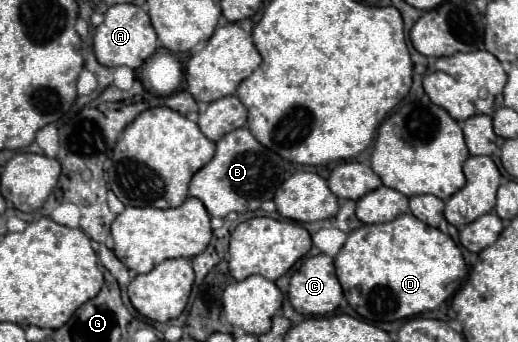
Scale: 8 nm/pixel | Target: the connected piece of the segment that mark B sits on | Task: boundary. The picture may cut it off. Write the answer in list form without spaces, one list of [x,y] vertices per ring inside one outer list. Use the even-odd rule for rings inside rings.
[[[246,126],[236,128],[216,142],[214,158],[194,174],[190,182],[190,196],[204,202],[210,216],[226,218],[230,212],[258,210],[264,200],[272,200],[274,192],[286,180],[286,162],[250,134]]]

